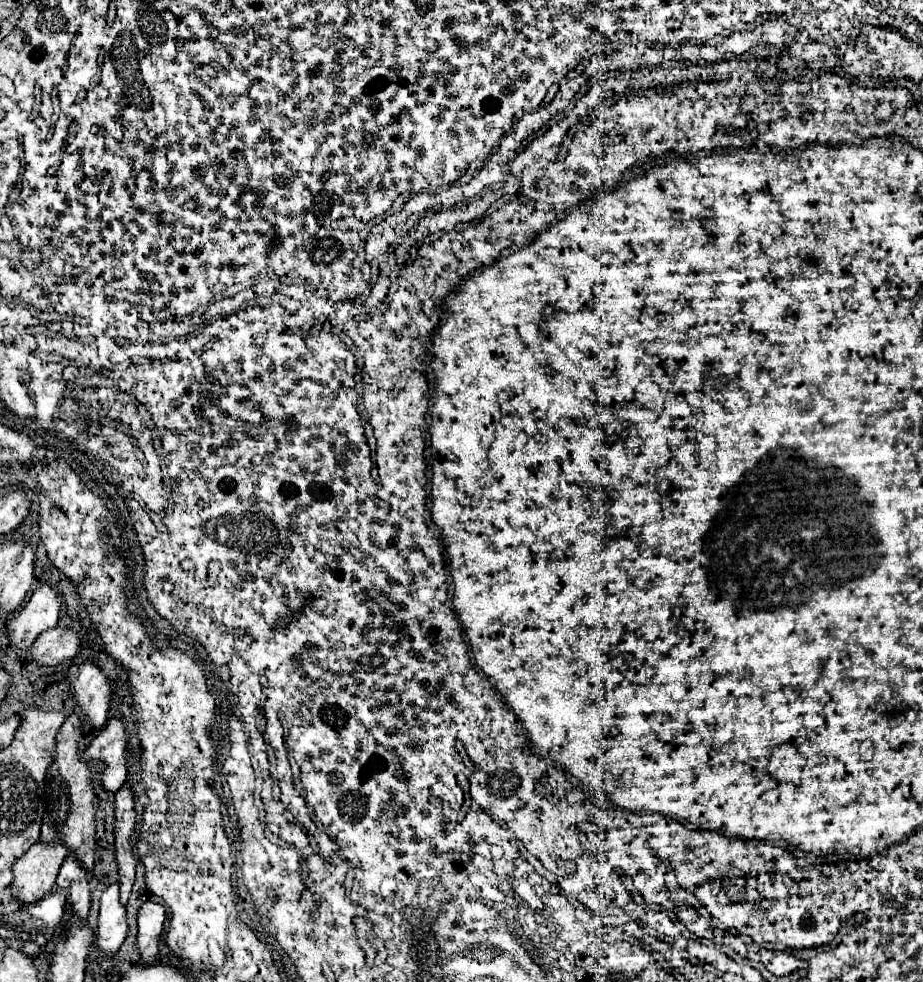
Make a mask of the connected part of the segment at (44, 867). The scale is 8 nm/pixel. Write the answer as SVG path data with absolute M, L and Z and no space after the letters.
M35 843L15 861L15 887L21 903L35 903L55 887L61 863L69 855L65 843Z

